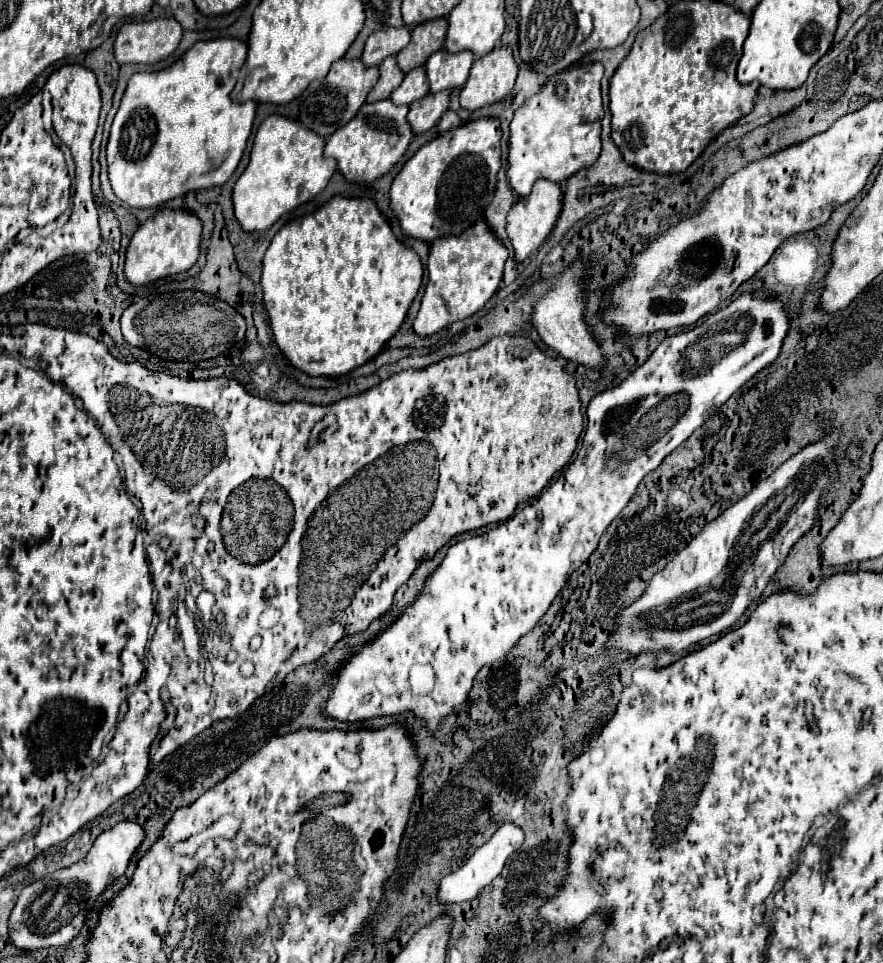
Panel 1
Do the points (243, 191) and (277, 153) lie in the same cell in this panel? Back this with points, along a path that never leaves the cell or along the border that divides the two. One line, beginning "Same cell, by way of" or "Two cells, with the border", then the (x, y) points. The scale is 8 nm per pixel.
Same cell, by way of (265, 175)

